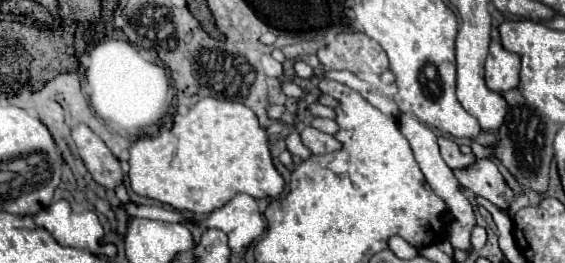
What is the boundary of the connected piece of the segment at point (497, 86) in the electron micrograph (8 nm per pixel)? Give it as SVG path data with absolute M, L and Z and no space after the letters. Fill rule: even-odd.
M500 42L490 44L490 54L486 58L486 86L492 92L504 94L518 86L520 80L520 60L518 56L506 52Z

